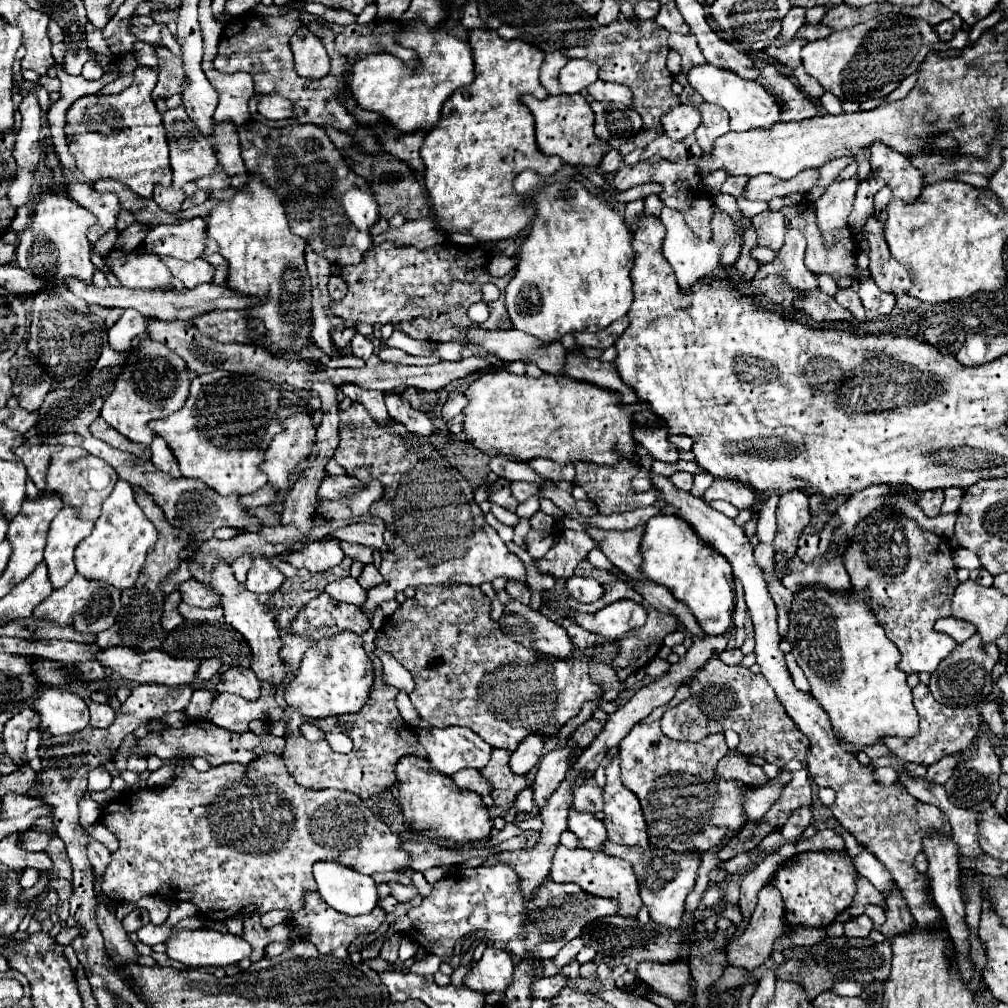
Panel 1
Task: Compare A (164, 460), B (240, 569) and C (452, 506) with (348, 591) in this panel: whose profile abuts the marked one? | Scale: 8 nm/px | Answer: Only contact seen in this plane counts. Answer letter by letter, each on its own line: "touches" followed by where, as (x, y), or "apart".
A: apart
B: apart
C: touches (365, 600)

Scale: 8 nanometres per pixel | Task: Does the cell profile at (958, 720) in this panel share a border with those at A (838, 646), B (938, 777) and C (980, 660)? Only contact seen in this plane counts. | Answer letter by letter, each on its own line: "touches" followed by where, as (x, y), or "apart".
A: touches (918, 722)
B: touches (944, 757)
C: touches (948, 705)

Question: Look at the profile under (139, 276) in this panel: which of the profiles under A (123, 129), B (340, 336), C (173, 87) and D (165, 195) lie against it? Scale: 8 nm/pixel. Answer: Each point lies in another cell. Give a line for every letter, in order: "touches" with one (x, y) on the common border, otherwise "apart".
A: apart
B: apart
C: apart
D: apart

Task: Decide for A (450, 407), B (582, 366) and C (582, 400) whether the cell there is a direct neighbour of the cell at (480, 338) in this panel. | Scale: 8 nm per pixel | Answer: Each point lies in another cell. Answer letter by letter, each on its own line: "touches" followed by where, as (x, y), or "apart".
A: apart
B: touches (565, 363)
C: touches (554, 374)

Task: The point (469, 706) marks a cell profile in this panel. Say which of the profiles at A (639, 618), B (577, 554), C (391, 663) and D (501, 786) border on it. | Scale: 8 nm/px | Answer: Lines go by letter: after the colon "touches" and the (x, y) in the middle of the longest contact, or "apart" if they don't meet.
A: touches (604, 607)
B: touches (577, 564)
C: touches (401, 665)
D: touches (502, 748)

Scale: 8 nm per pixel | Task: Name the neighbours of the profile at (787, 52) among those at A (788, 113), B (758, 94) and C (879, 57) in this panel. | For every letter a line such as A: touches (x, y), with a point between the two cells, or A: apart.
A: touches (769, 57)
B: apart
C: touches (800, 53)

